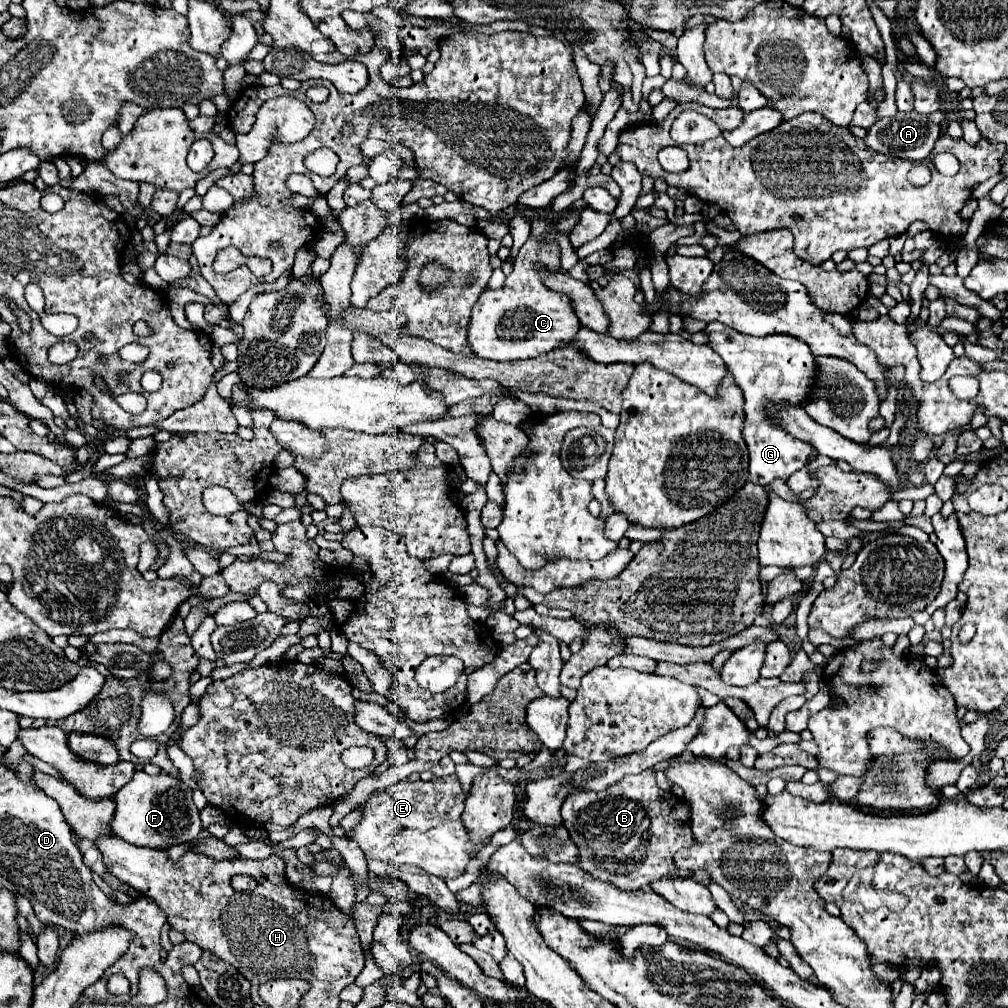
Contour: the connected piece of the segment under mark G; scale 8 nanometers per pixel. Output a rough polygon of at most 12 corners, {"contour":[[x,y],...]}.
{"contour":[[705,332],[745,396],[749,482],[771,486],[813,448],[767,404],[803,406],[817,370],[789,334]]}

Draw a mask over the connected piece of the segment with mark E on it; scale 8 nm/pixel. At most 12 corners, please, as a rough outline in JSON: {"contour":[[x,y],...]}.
{"contour":[[455,774],[373,792],[367,860],[457,878],[471,844]]}

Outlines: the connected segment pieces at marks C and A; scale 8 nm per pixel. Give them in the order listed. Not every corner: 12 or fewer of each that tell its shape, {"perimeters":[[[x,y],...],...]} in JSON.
{"perimeters":[[[579,212],[533,220],[513,272],[471,310],[479,358],[535,358],[579,330],[571,302],[539,282],[561,268],[553,230]],[[897,112],[865,136],[875,152],[921,162],[943,130],[925,114]]]}

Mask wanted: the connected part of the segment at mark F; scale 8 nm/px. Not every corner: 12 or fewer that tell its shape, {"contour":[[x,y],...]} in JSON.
{"contour":[[135,772],[113,798],[111,832],[169,850],[201,832],[193,790]]}

